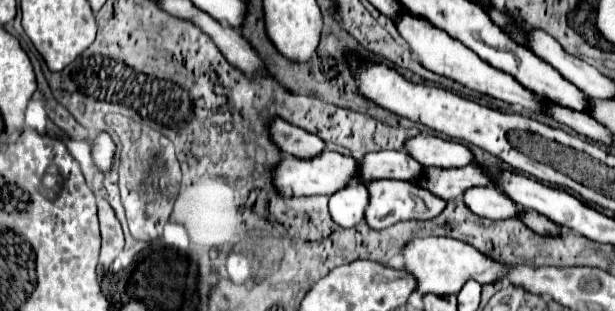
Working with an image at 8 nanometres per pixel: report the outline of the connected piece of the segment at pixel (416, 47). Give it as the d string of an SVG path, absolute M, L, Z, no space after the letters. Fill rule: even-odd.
M402 16L400 22L396 22L398 32L402 34L402 38L408 42L410 50L418 56L420 64L426 66L428 70L436 72L436 74L444 74L446 78L452 78L476 92L494 96L498 100L504 100L508 104L514 106L522 106L524 110L532 110L532 112L544 112L542 108L542 100L536 94L530 94L530 90L526 90L524 86L520 86L510 74L496 70L492 66L488 66L488 62L480 60L478 54L474 54L472 50L468 50L462 42L458 42L456 38L444 34L444 30L432 26L428 20L420 20L416 16Z

